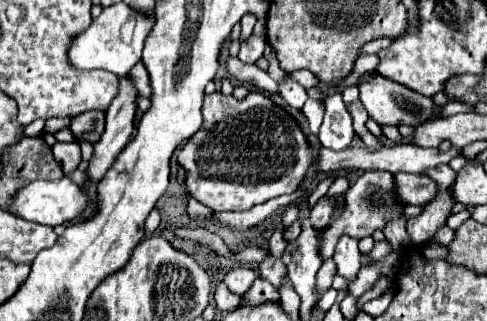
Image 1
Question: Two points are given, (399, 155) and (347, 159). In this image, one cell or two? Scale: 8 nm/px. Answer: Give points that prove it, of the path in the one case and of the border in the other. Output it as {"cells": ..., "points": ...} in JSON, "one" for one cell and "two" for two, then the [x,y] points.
{"cells":"one","points":[[373,157]]}

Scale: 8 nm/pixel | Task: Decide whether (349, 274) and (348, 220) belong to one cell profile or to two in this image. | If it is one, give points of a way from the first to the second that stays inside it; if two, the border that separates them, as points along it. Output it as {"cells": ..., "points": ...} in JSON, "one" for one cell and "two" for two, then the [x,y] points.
{"cells":"two","points":[[333,258],[336,249],[336,244],[338,244],[339,239],[343,235],[350,236],[350,238],[355,238],[357,241],[359,241]]}

